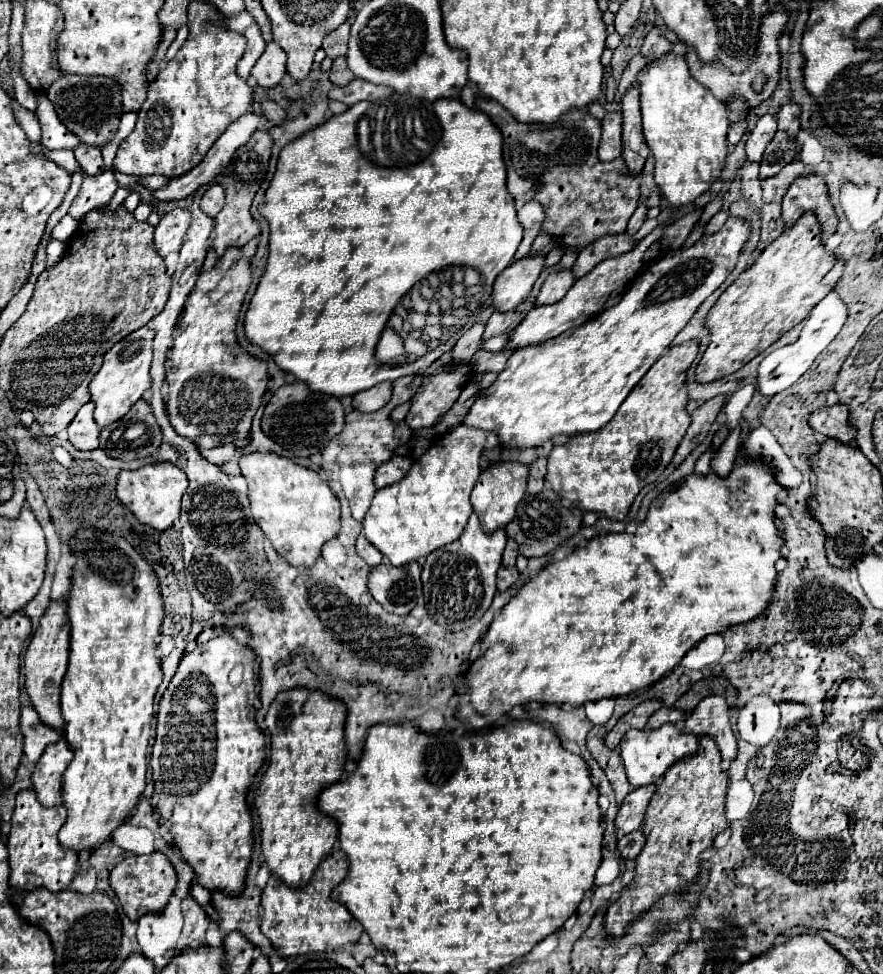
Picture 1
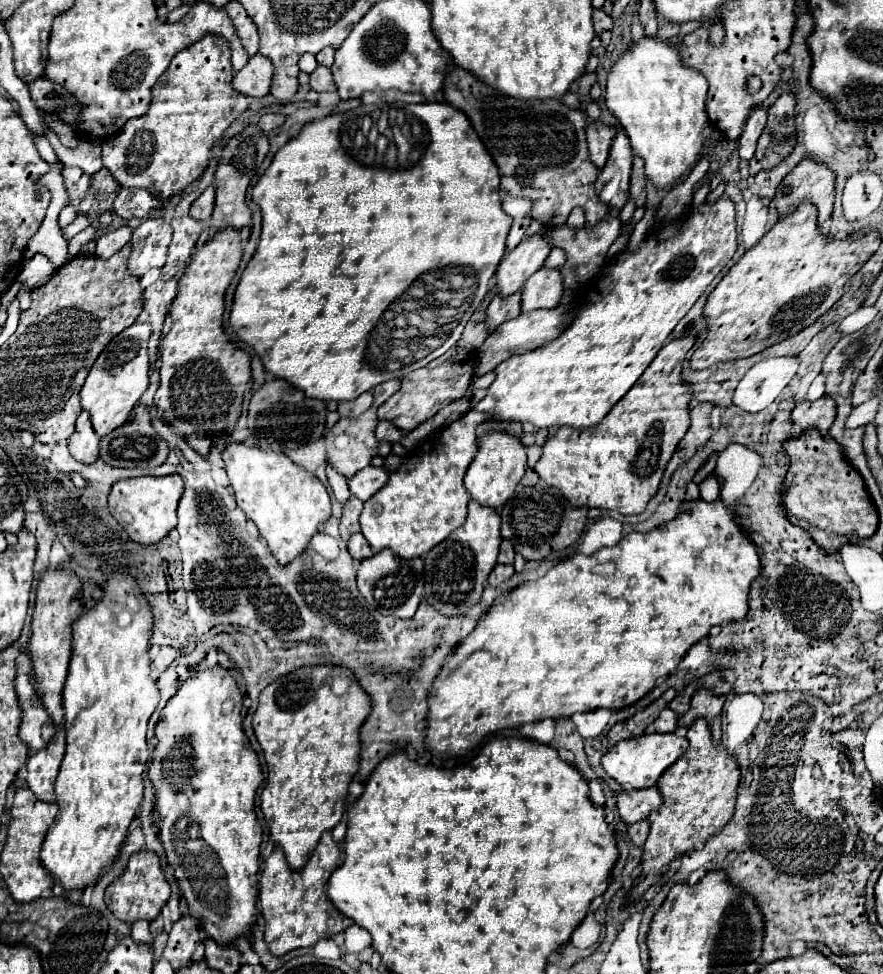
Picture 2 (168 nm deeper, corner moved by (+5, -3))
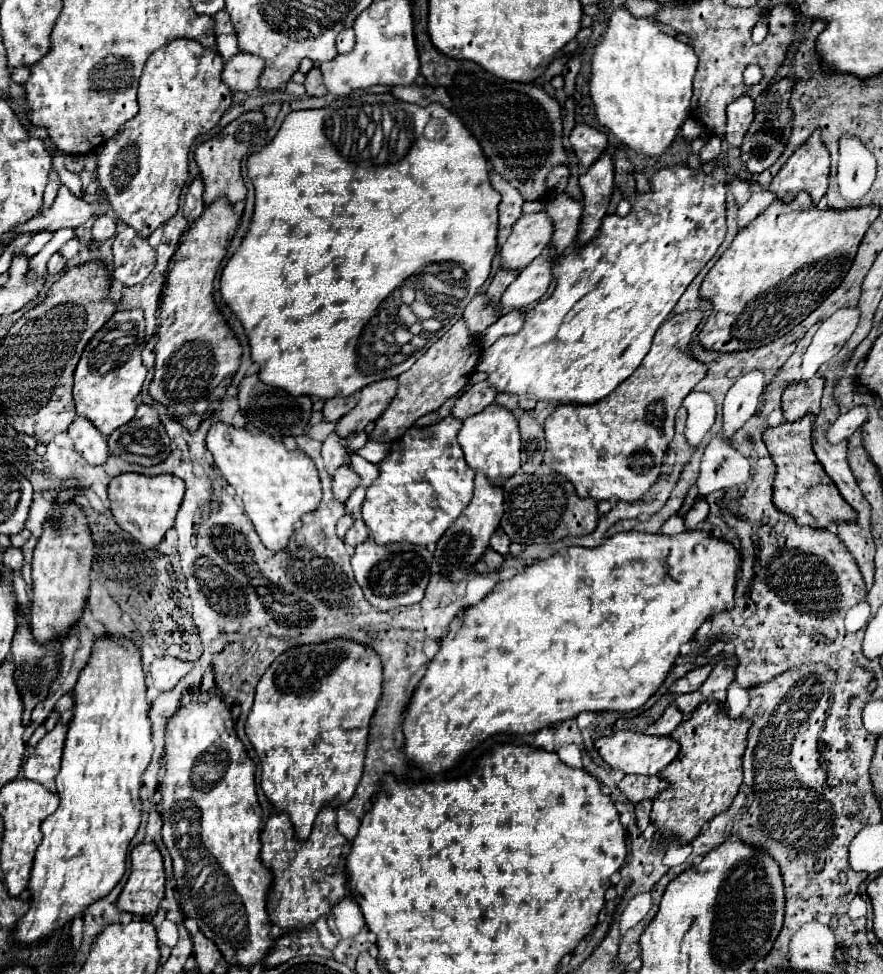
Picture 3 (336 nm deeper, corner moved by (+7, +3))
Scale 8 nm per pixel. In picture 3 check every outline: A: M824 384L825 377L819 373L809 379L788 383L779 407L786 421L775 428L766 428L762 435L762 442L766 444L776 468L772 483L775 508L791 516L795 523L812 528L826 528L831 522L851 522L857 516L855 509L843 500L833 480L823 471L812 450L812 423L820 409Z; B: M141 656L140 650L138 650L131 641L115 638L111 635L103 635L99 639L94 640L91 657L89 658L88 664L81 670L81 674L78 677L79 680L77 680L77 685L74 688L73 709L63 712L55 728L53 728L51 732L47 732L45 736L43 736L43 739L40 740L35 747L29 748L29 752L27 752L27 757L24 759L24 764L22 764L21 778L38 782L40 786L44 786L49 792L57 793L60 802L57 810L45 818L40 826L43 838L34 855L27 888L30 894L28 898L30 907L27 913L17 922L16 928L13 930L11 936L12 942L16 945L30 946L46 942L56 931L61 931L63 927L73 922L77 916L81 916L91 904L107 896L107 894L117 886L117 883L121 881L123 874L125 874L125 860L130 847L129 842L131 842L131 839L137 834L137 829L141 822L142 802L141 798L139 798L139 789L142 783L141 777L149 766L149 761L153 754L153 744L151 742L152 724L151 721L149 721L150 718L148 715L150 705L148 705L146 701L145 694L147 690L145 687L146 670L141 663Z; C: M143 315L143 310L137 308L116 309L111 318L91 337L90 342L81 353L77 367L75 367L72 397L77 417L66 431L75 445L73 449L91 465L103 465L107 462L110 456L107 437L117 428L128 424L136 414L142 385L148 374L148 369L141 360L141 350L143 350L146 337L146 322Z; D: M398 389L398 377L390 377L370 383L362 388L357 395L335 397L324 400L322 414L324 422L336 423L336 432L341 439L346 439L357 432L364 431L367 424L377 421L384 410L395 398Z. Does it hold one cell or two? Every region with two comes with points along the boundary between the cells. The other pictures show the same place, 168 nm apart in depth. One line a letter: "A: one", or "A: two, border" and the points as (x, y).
A: two, border (814, 416), (806, 414), (798, 420), (785, 421)
B: two, border (72, 710), (72, 717), (68, 724), (61, 753), (59, 771), (55, 777), (57, 792)
C: two, border (77, 417), (79, 415), (85, 417), (106, 437)
D: two, border (357, 395), (356, 403), (337, 423)

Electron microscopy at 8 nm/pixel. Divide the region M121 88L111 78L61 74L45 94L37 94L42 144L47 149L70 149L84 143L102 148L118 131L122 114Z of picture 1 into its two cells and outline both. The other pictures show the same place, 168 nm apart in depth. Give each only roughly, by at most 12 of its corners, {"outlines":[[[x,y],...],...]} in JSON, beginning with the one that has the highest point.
{"outlines":[[[61,74],[45,94],[81,143],[117,134],[121,88]],[[37,94],[42,144],[47,149],[80,145],[59,120],[46,94]]]}

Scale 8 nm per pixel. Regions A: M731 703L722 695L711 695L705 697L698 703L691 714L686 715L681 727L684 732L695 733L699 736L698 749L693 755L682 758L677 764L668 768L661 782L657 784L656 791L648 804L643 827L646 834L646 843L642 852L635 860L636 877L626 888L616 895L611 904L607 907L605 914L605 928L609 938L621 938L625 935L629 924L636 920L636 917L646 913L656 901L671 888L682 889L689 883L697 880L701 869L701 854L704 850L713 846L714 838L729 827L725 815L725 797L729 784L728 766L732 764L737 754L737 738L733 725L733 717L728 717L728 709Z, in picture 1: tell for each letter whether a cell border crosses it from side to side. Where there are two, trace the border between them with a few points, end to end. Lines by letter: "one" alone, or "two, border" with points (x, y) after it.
A: two, border (699, 736), (703, 733), (707, 734), (715, 742), (722, 764), (726, 767)

